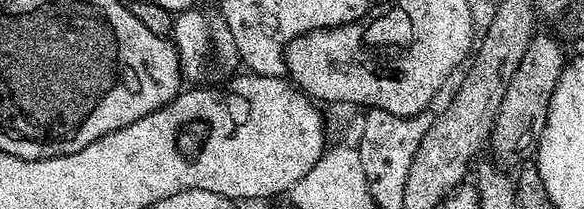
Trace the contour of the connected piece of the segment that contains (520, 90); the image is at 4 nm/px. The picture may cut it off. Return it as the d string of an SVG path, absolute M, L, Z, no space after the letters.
M537 33L526 48L526 56L522 56L522 64L514 72L510 84L506 88L506 96L502 96L502 108L498 108L498 116L494 120L490 150L504 166L516 168L525 161L524 158L537 145L538 135L546 124L548 105L558 84L560 71L566 63L566 55L560 46L548 34Z

